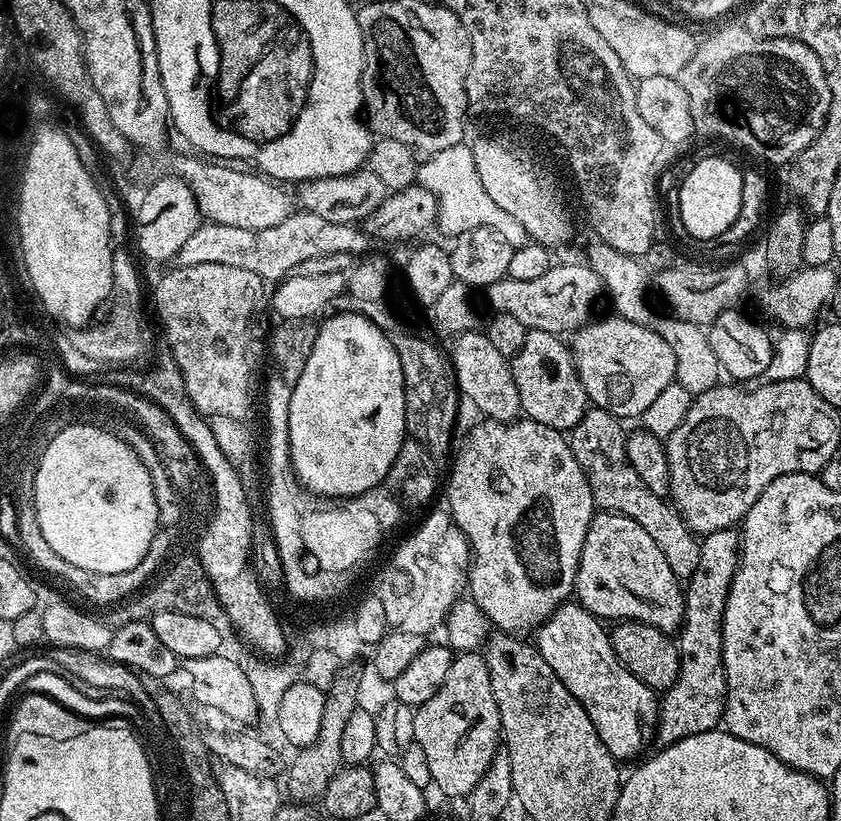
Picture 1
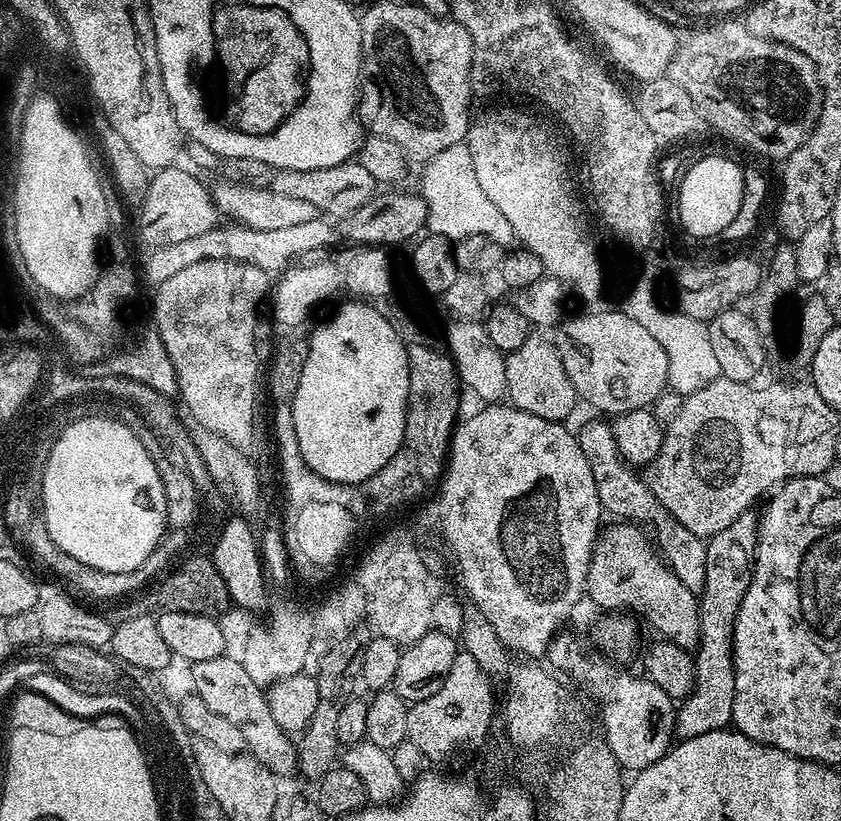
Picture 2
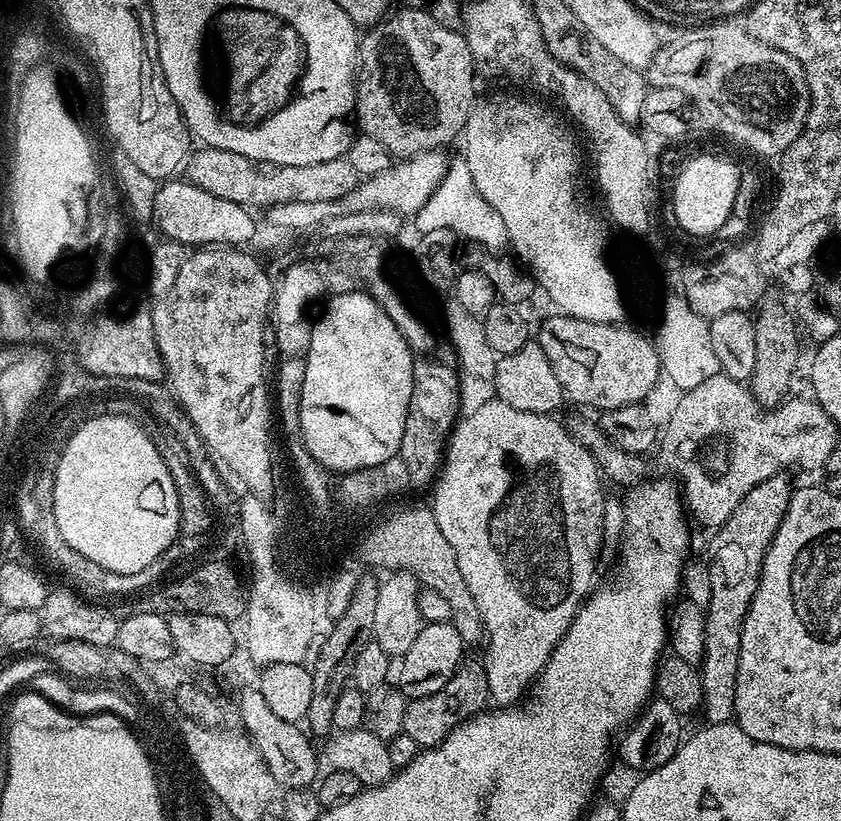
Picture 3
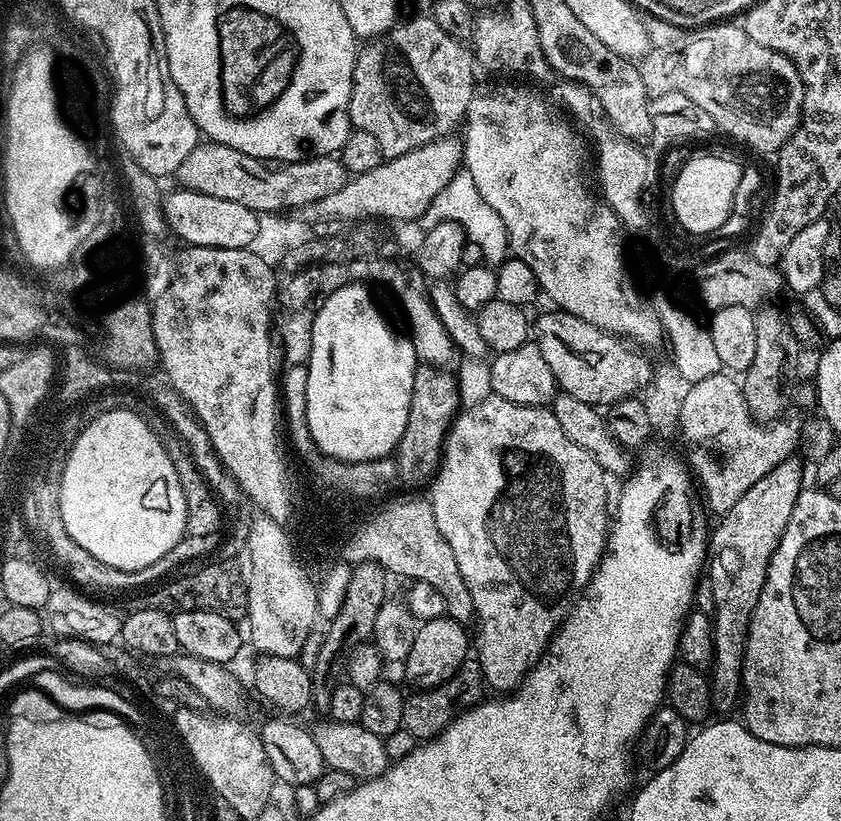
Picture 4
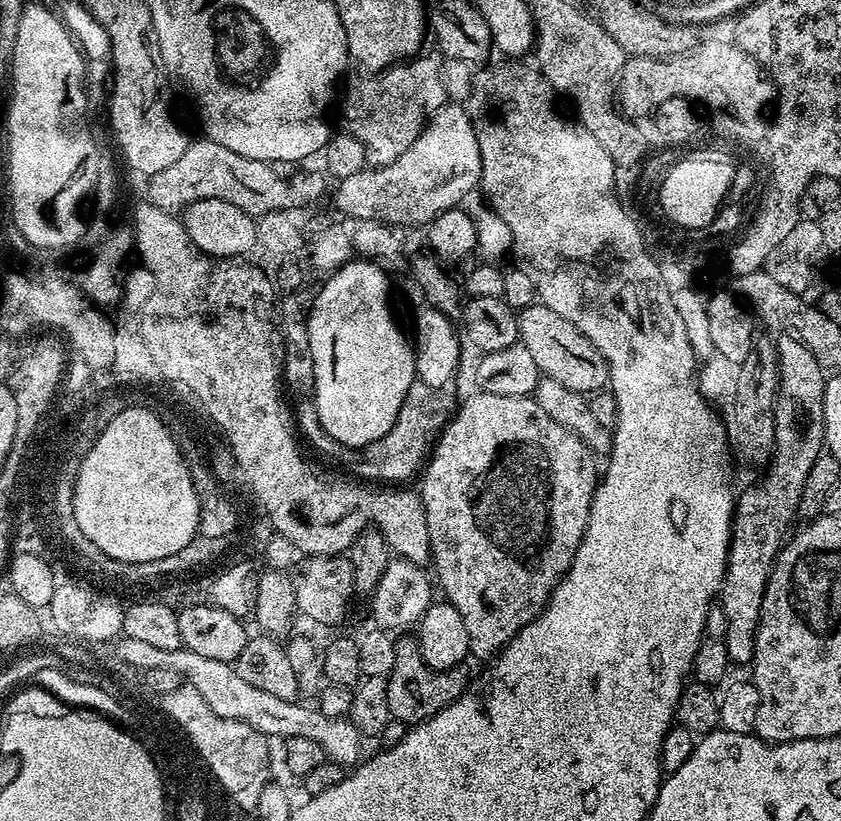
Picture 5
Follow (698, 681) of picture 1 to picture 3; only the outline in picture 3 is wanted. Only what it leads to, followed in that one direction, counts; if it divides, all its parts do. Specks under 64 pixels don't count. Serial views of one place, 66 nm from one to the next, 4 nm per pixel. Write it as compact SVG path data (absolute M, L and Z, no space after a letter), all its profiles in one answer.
M787 475L771 476L766 482L760 482L738 502L738 510L715 533L712 540L712 560L708 564L710 572L711 599L704 621L706 622L706 650L700 677L704 687L704 706L702 716L708 724L727 724L734 716L734 694L738 686L738 654L742 646L742 626L750 610L750 602L758 590L762 562L766 558L774 534L788 509L788 503L794 491L794 484L787 480Z

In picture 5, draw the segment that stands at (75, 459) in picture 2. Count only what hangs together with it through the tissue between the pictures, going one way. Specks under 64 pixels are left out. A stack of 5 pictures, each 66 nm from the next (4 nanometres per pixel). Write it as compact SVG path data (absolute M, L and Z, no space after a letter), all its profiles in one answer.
M137 406L122 407L123 416L112 423L112 428L100 428L96 443L96 452L91 452L88 461L82 462L82 472L76 476L76 487L73 490L73 516L76 526L81 528L82 534L93 543L96 550L102 551L111 559L121 560L126 563L148 563L155 559L165 558L174 551L182 549L185 538L192 540L200 530L200 507L198 494L194 490L194 482L188 473L188 464L178 446L170 446L172 436L166 426L160 421L159 415L153 409Z

